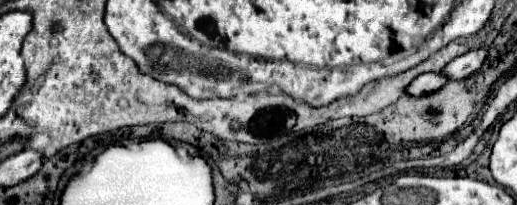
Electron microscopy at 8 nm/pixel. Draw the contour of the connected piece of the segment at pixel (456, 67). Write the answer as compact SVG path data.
M474 49L474 51L468 51L460 57L456 57L454 61L450 61L450 65L446 65L446 69L442 71L442 75L446 75L448 79L464 79L472 73L476 73L484 59L486 59L486 49Z

